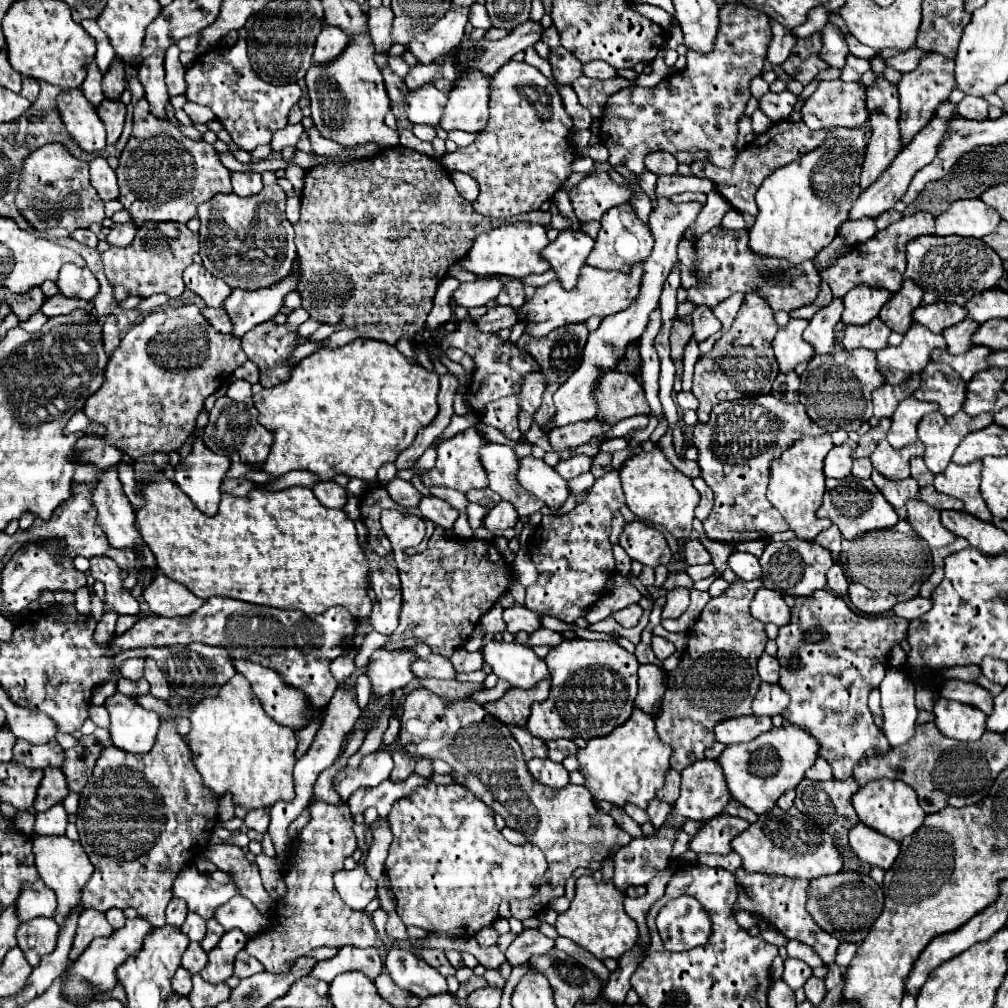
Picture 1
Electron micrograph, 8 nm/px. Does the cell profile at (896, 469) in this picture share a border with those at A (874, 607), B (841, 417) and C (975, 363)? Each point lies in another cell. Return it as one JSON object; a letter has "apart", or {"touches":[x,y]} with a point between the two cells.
{"A":"apart","B":"apart","C":"apart"}

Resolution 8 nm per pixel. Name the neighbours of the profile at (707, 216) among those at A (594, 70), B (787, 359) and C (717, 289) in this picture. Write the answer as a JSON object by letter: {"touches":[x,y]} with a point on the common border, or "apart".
{"A":"apart","B":"apart","C":{"touches":[706,231]}}

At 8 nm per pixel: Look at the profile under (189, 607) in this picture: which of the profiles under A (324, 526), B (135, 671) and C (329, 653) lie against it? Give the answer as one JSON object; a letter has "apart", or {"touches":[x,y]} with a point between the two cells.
{"A":{"touches":[182,584]},"B":"apart","C":{"touches":[178,616]}}

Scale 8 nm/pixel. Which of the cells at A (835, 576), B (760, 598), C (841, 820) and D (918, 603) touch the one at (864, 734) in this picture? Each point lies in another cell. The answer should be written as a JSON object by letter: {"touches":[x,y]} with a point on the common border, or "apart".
{"A":{"touches":[832,592]},"B":{"touches":[789,621]},"C":{"touches":[842,779]},"D":{"touches":[900,617]}}

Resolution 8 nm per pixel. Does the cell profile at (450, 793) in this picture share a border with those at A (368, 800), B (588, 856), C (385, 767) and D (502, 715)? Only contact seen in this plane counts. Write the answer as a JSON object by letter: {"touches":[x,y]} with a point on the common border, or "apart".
{"A":{"touches":[406,796]},"B":{"touches":[543,875]},"C":"apart","D":"apart"}

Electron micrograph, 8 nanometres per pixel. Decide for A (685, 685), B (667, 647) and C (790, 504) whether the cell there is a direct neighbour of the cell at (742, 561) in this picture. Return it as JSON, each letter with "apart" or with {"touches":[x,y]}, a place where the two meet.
{"A":{"touches":[747,580]},"B":"apart","C":"apart"}

